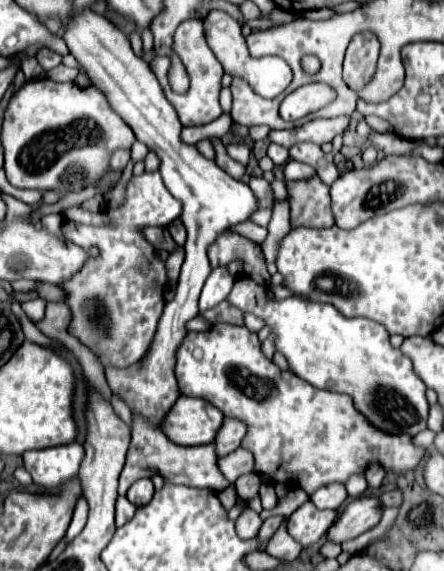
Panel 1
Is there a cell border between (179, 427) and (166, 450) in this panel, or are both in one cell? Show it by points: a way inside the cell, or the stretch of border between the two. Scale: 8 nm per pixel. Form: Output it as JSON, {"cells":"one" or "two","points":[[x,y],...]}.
{"cells":"two","points":[[163,429],[165,435],[167,435],[167,437],[169,437],[169,439],[173,441],[173,443],[182,446],[199,446],[214,443]]}

